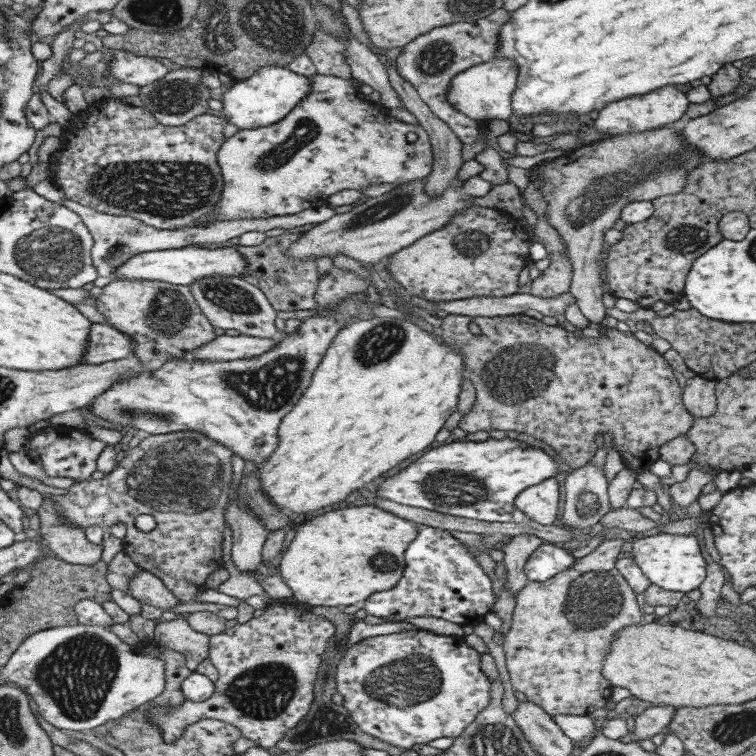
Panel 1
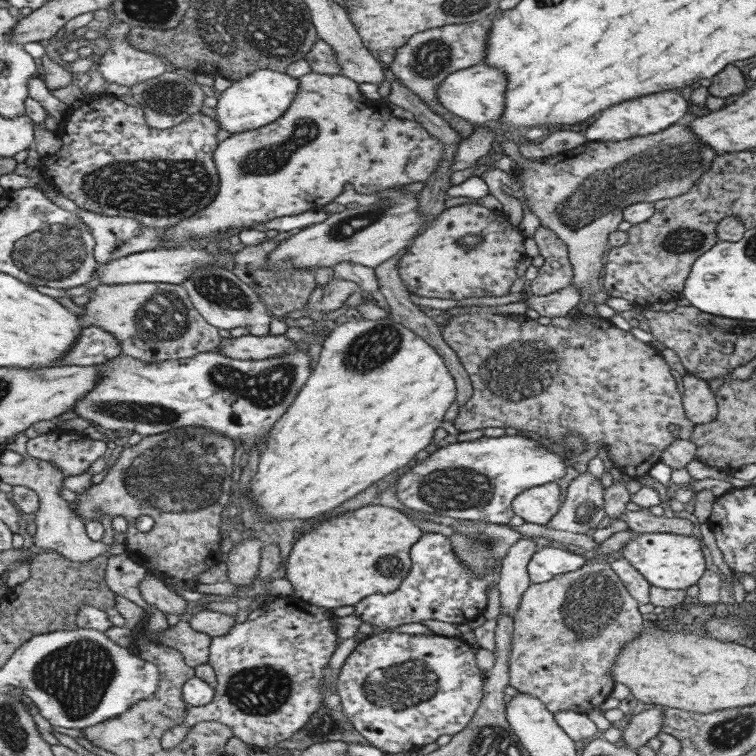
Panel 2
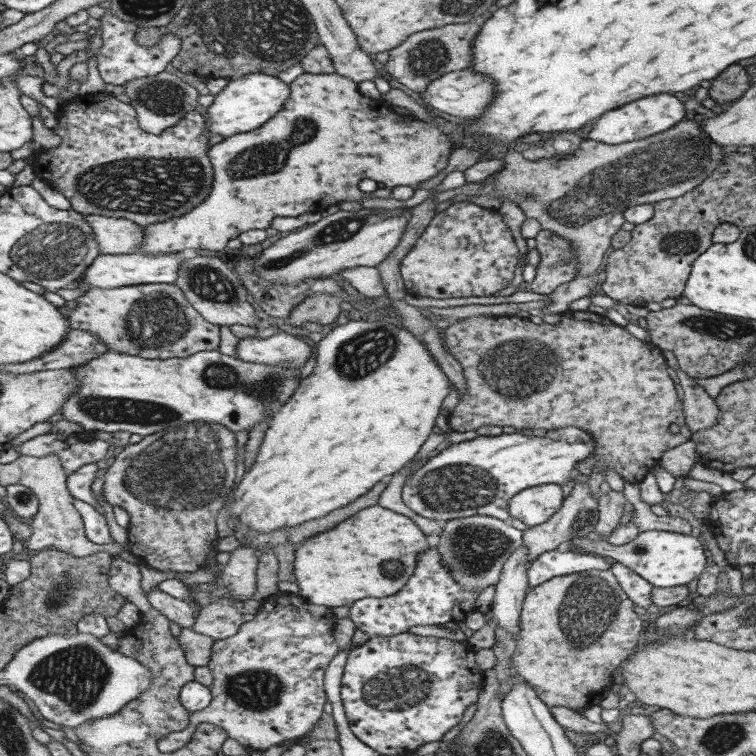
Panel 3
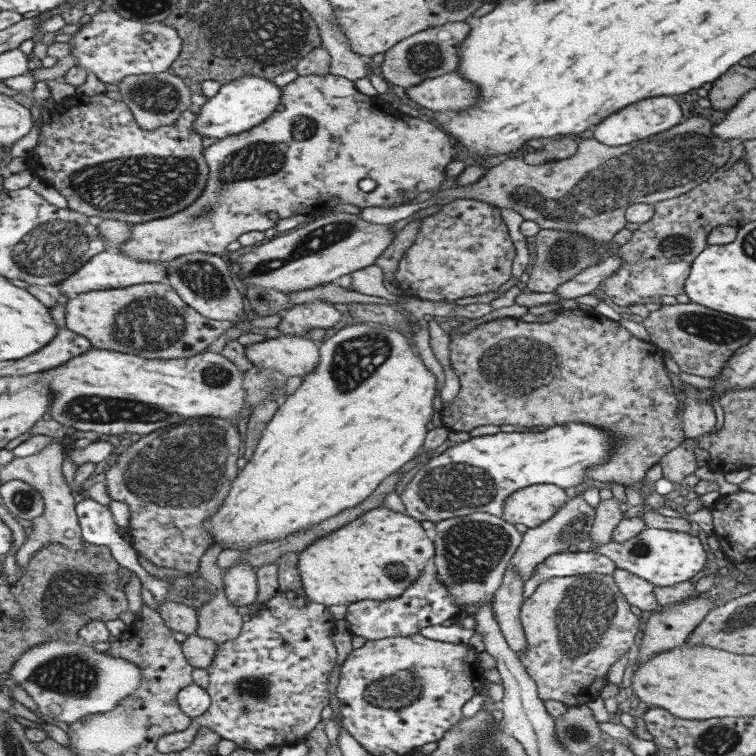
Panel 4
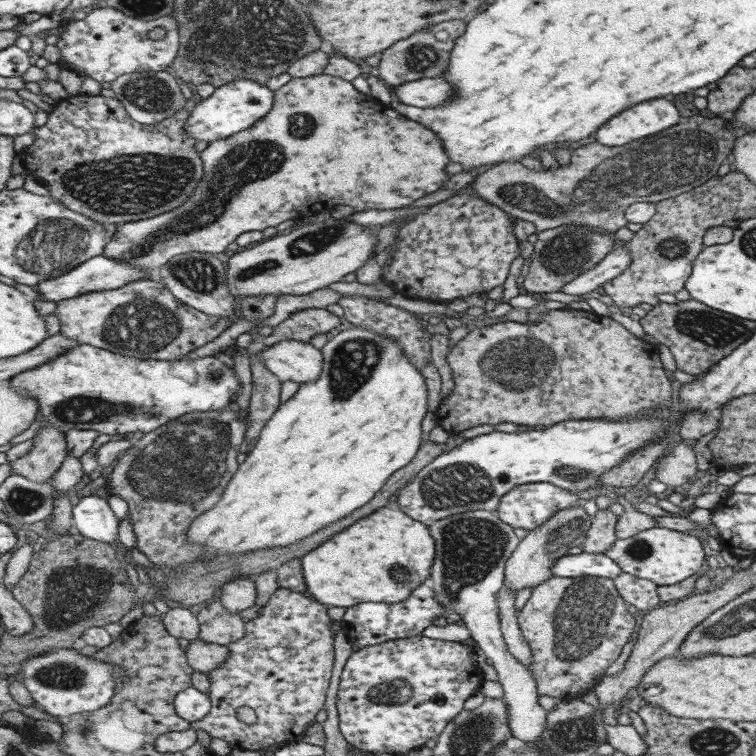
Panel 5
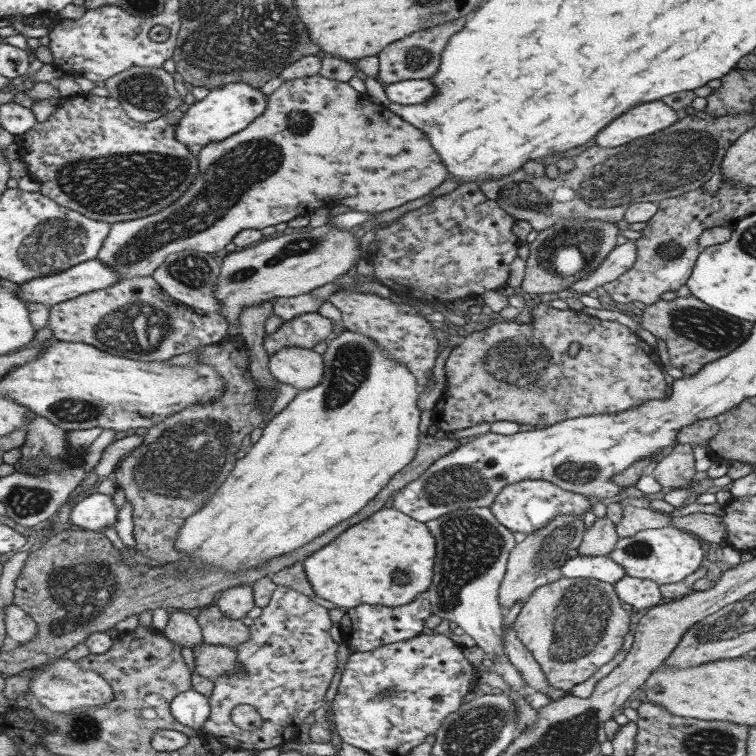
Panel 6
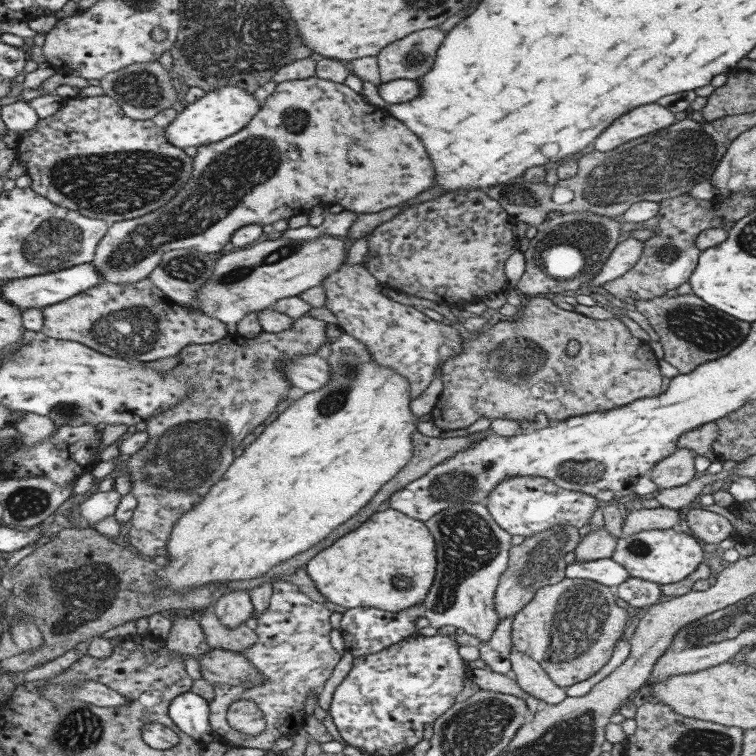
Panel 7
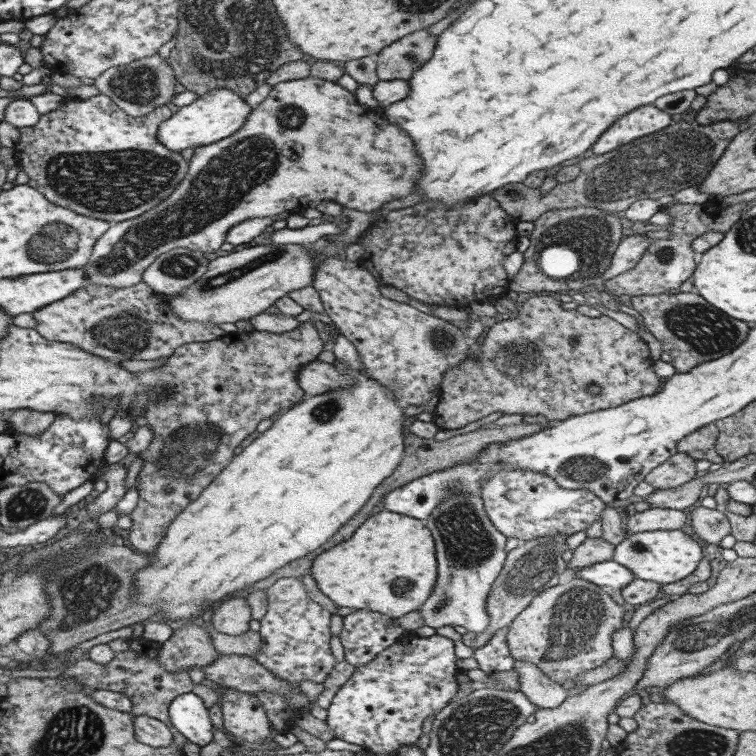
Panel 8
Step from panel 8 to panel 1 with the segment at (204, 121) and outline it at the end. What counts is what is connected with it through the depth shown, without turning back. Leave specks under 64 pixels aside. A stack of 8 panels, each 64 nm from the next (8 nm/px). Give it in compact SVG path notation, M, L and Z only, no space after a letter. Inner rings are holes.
M269 65L259 67L251 76L234 81L222 94L221 112L225 121L232 122L239 129L252 129L280 121L289 114L297 102L309 94L311 81L307 75L297 74L287 67Z

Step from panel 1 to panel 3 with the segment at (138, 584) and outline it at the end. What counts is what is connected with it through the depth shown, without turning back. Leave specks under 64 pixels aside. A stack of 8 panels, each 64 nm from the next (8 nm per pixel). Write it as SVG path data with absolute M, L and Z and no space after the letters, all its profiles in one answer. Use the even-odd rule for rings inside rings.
M151 587L149 592L147 592L146 599L157 612L167 619L167 622L173 621L180 628L191 628L191 625L193 625L196 611L189 607L188 603L185 603L183 599L169 596L169 594L161 591L161 589L157 589L157 587Z

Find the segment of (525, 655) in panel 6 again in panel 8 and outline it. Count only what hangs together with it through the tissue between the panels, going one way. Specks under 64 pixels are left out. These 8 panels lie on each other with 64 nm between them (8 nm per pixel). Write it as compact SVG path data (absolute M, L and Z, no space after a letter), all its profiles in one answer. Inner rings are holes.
M514 661L513 666L518 679L518 692L536 708L556 708L568 697L566 688L548 679L537 666L521 661Z

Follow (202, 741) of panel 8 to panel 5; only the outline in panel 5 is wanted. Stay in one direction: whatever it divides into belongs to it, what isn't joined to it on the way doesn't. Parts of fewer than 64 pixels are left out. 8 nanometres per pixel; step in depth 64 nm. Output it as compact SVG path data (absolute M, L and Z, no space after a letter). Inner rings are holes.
M192 687L185 688L174 697L173 709L188 724L201 721L210 710L208 694Z

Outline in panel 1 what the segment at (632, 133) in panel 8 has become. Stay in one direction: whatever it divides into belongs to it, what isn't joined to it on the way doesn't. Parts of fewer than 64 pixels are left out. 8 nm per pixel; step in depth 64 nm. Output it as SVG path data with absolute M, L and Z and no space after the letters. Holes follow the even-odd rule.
M661 86L642 95L620 98L607 103L598 111L591 128L599 133L609 133L609 136L657 129L665 126L668 122L679 120L685 114L689 103L685 93L676 90L673 86Z

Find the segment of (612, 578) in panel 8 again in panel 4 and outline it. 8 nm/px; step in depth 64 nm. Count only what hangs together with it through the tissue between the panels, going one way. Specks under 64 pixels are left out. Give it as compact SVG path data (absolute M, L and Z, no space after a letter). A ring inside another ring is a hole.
M594 550L587 552L561 552L545 557L535 565L535 571L523 583L523 600L527 599L538 584L553 577L566 577L587 573L609 574L615 570L615 564L606 556Z

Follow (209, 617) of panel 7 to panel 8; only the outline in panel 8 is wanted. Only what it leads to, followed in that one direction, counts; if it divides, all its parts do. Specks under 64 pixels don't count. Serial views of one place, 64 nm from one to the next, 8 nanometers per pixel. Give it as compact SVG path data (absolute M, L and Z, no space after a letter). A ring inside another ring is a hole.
M208 619L204 622L200 622L204 625L209 636L211 636L212 646L215 651L220 654L229 656L235 654L236 656L252 657L254 652L259 649L261 644L260 635L257 631L247 629L245 633L238 635L227 635L217 631Z

